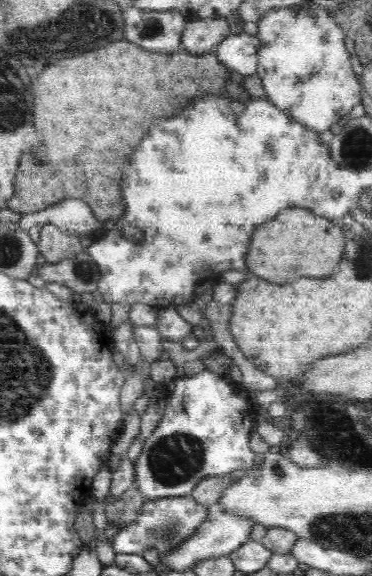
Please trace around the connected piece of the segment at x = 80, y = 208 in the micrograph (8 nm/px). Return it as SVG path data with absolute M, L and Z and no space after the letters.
M65 199L33 213L22 213L18 227L27 232L35 225L55 224L66 232L82 236L102 229L101 222L88 204L79 199Z

